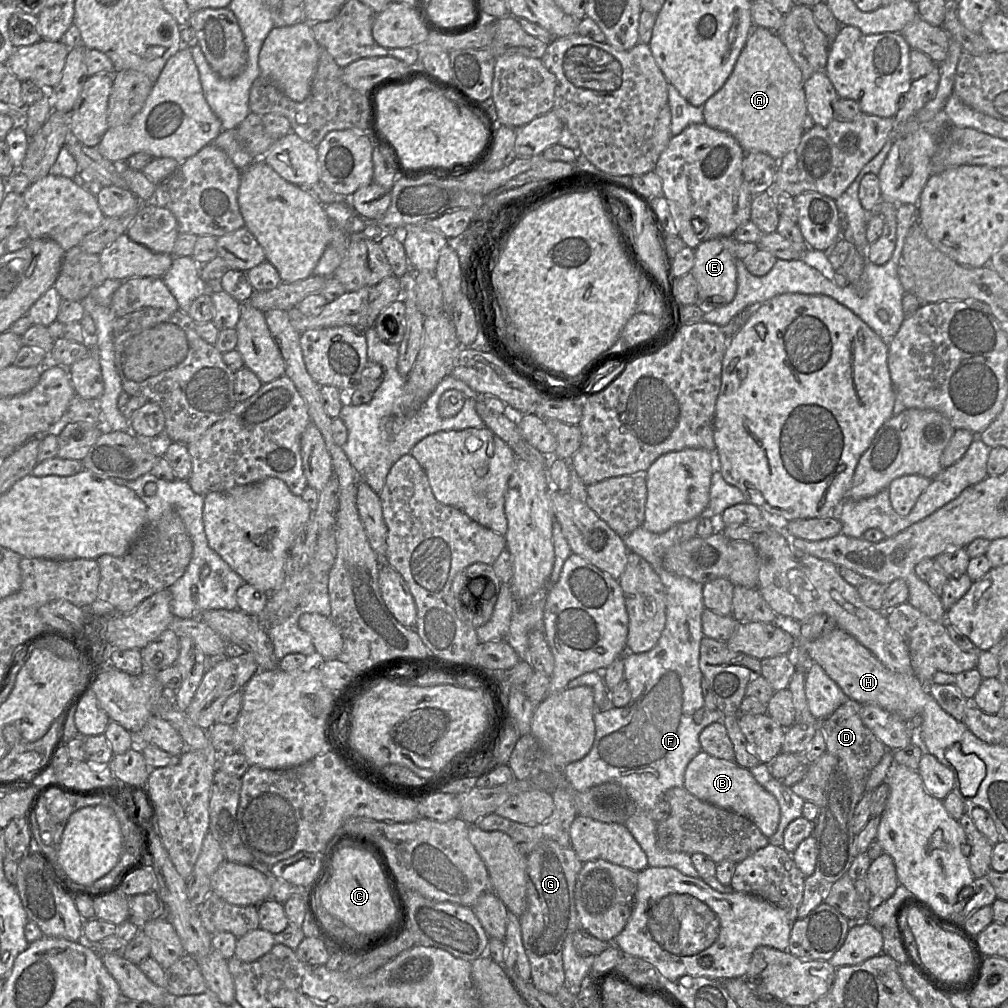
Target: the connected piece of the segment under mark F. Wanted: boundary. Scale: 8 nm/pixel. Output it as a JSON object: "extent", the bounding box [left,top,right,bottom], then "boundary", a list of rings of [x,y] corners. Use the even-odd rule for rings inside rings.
{"extent":[563,471,745,878],"boundary":[[[714,471],[711,477],[709,491],[709,503],[699,517],[690,521],[677,523],[663,533],[653,533],[646,530],[643,526],[636,528],[633,532],[623,538],[629,552],[636,553],[647,560],[655,572],[661,578],[666,590],[666,622],[656,645],[644,653],[628,652],[623,655],[624,677],[628,682],[631,699],[623,707],[612,707],[607,710],[597,710],[597,706],[602,702],[608,693],[608,689],[602,678],[596,671],[586,672],[571,681],[567,687],[574,688],[586,685],[594,692],[594,702],[596,711],[594,713],[595,739],[591,750],[582,759],[571,762],[563,768],[566,778],[572,787],[577,791],[587,789],[605,783],[615,782],[623,787],[636,804],[636,811],[624,823],[626,828],[632,833],[643,851],[647,855],[649,867],[673,867],[686,876],[700,878],[695,869],[691,855],[684,852],[668,852],[662,849],[657,842],[655,822],[651,817],[651,811],[663,799],[664,793],[673,787],[683,787],[684,774],[687,765],[701,751],[699,735],[704,728],[712,723],[722,720],[723,715],[716,710],[709,710],[705,704],[701,691],[701,681],[703,674],[699,667],[700,642],[704,637],[702,632],[702,612],[705,609],[703,602],[703,584],[692,581],[686,577],[679,577],[668,573],[662,567],[662,557],[670,547],[695,537],[697,525],[700,519],[709,518],[722,512],[733,505],[745,502],[742,492],[725,482],[719,471]],[[696,711],[703,712],[699,723],[695,722],[693,715]]]}

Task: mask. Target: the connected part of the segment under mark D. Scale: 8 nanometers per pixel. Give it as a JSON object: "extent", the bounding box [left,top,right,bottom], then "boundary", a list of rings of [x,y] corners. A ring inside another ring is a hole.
{"extent":[798,699,887,918],"boundary":[[[847,699],[830,716],[820,720],[820,727],[825,735],[826,752],[834,755],[838,763],[828,780],[825,802],[819,807],[817,818],[813,822],[812,836],[817,845],[816,867],[814,873],[805,878],[798,918],[806,917],[824,903],[833,884],[847,875],[857,856],[856,835],[851,831],[853,812],[866,791],[869,773],[887,751],[878,738],[863,724],[860,718],[860,708],[860,703]]]}

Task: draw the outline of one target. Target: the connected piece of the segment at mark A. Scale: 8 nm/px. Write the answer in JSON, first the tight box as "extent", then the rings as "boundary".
{"extent":[703,27,807,161],"boundary":[[[754,27],[724,85],[710,98],[703,108],[704,123],[730,134],[745,153],[762,152],[779,161],[795,149],[805,132],[803,121],[807,112],[802,74],[779,37],[764,27]]]}

